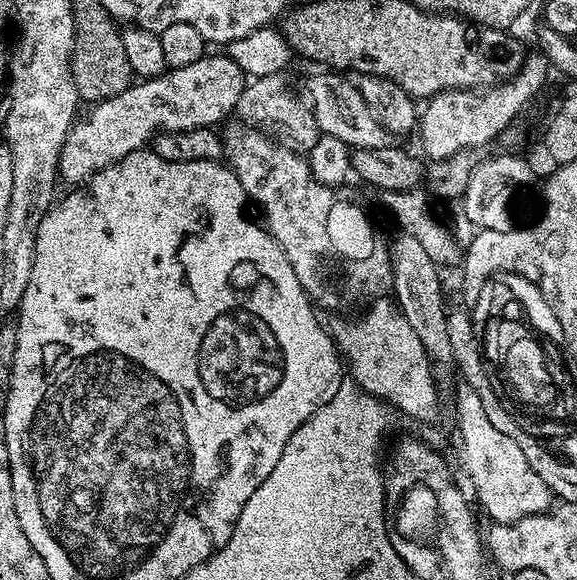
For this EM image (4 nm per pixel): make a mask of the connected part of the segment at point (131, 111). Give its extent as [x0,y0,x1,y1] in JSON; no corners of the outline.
[59,55,247,187]

